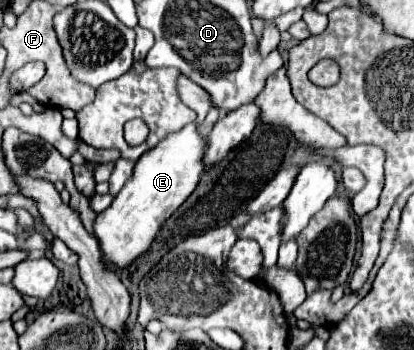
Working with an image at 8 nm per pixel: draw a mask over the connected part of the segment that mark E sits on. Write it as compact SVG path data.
M188 123L180 131L168 133L136 161L132 177L114 197L112 205L98 213L94 223L94 235L100 241L104 261L126 267L150 247L166 217L170 217L170 213L174 213L196 189L204 173L206 147L208 141L200 135L198 123Z

